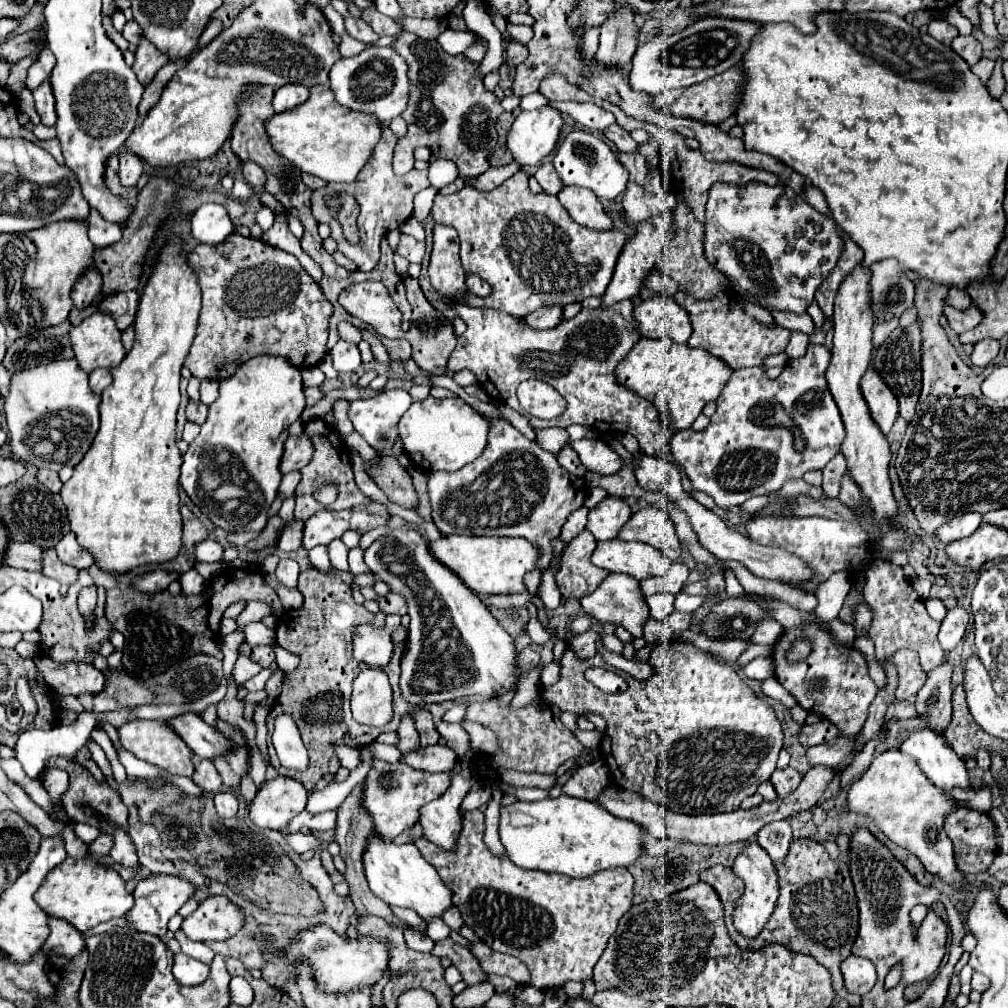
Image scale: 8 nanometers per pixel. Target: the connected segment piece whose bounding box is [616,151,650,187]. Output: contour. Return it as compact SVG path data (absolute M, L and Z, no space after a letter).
M618 151L616 157L618 157L620 163L628 169L628 173L630 173L630 181L636 183L636 185L646 187L646 177L648 177L648 173L650 173L646 159L644 159L638 151L636 151L634 155L620 155L620 151Z

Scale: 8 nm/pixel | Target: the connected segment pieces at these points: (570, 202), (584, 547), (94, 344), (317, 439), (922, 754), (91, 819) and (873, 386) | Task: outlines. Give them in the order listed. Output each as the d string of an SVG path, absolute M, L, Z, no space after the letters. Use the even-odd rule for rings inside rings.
M564 187L558 193L558 199L568 209L570 217L588 229L594 231L610 231L612 229L612 217L604 211L602 203L594 195L594 191L584 187Z
M582 531L570 541L562 555L562 569L556 575L556 585L562 597L582 599L584 595L590 595L602 583L602 579L606 579L608 571L602 571L590 563L594 547L596 539L590 535L590 531Z
M94 313L72 327L70 341L80 369L90 373L96 367L116 367L126 355L120 335L114 319L104 313Z
M312 419L312 421L306 421L304 423L304 435L312 441L314 445L314 455L312 455L312 461L300 469L302 473L302 479L296 487L296 509L294 509L294 515L296 519L300 521L306 521L308 517L312 517L316 511L320 511L320 503L314 499L314 489L322 487L324 483L332 481L338 485L340 489L340 495L336 499L334 505L330 505L328 509L350 509L354 505L362 505L362 503L370 503L370 499L356 487L354 483L354 475L352 475L352 463L350 463L350 451L348 447L344 445L342 441L342 435L336 431L334 425L322 421L322 419Z
M916 729L900 747L902 753L910 753L918 759L924 775L938 787L950 791L950 787L970 787L964 761L946 743L946 737L934 729Z
M52 757L46 761L46 767L44 771L52 769L52 767L58 767L58 769L64 769L68 775L70 775L70 787L68 791L62 795L62 805L68 813L68 817L74 821L74 823L88 823L88 825L94 825L94 827L100 827L100 821L108 821L112 827L118 827L118 829L124 829L128 831L128 809L124 807L124 803L120 801L118 795L112 793L110 785L108 783L98 783L90 773L88 769L84 769L82 765L78 763L70 763L62 757ZM84 807L90 807L90 815L84 811Z
M870 369L864 373L860 381L860 389L862 389L864 401L868 403L874 423L880 427L884 435L888 435L898 417L898 399L894 399L894 393L890 391L890 387L882 383L882 377Z

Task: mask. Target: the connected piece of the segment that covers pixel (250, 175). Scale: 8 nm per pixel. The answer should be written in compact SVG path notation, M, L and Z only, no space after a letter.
M242 163L242 173L244 173L244 179L254 187L254 189L260 189L264 183L266 183L266 175L264 175L264 169L254 165L254 163Z

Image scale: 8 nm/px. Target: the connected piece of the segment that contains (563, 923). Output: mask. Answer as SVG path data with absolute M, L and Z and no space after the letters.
M476 809L464 813L456 849L444 851L426 837L418 837L414 845L452 889L454 905L460 909L464 923L490 949L524 961L536 989L552 989L562 987L566 981L590 979L620 917L632 907L634 877L626 867L604 869L586 879L526 871L508 857L494 857L484 845L482 835L484 813Z

